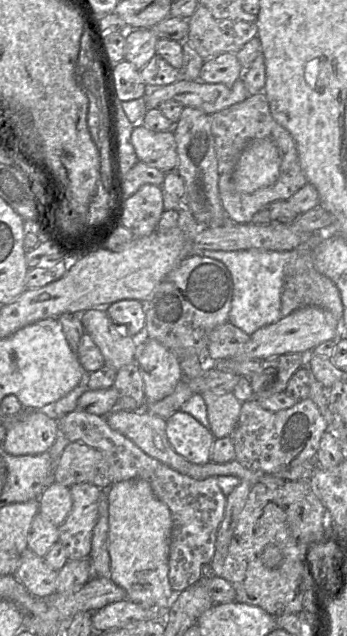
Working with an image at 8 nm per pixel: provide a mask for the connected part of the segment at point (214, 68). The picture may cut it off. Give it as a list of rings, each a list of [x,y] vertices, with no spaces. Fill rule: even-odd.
[[[222,53],[204,61],[199,80],[205,83],[232,85],[242,77],[243,72],[234,53]]]

